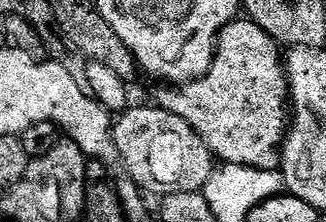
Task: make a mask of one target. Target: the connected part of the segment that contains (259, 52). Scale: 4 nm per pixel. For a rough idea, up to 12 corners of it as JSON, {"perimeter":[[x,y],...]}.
{"perimeter":[[240,16],[209,72],[163,84],[220,163],[274,170],[289,128],[280,43]]}

